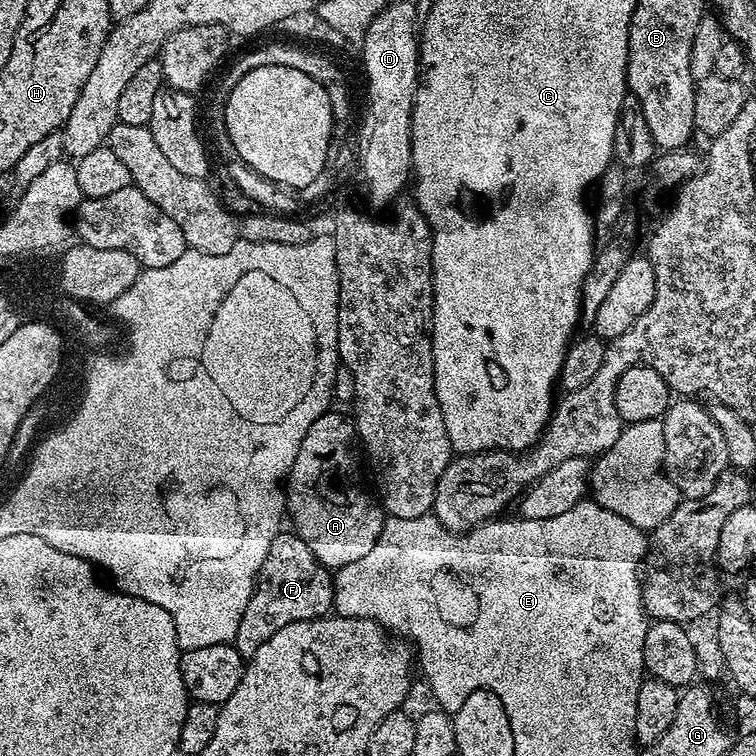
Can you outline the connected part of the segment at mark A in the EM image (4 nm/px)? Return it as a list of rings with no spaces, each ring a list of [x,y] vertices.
[[[335,410],[323,412],[314,422],[314,426],[310,426],[310,430],[306,430],[306,438],[302,438],[302,446],[298,450],[298,458],[294,458],[294,466],[288,471],[286,477],[286,512],[290,517],[290,524],[292,520],[293,525],[291,524],[291,527],[294,529],[296,535],[302,538],[302,542],[306,542],[306,546],[310,546],[314,558],[318,558],[318,562],[322,562],[330,570],[340,569],[346,566],[347,563],[355,562],[358,558],[365,557],[370,550],[374,550],[374,542],[380,540],[380,535],[384,529],[386,513],[379,499],[377,499],[371,491],[368,493],[367,490],[364,489],[363,482],[360,481],[360,464],[356,461],[357,449],[354,447],[357,440],[356,425],[351,419],[349,419],[349,417],[347,420],[342,413],[335,412]]]

